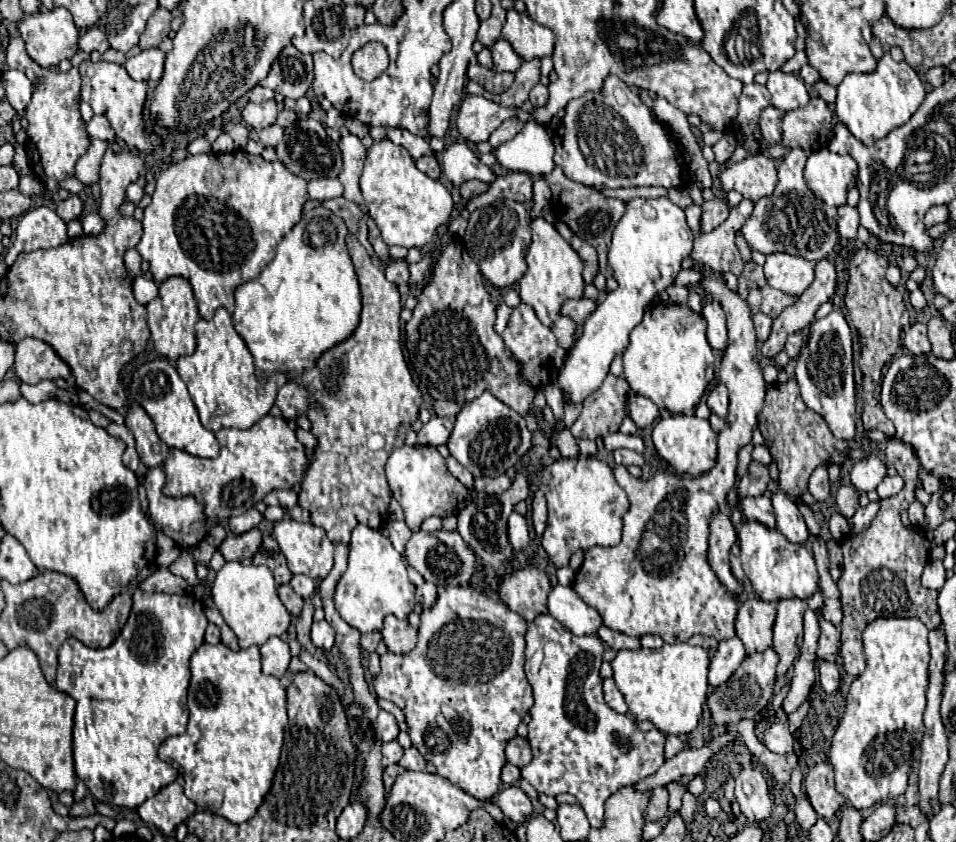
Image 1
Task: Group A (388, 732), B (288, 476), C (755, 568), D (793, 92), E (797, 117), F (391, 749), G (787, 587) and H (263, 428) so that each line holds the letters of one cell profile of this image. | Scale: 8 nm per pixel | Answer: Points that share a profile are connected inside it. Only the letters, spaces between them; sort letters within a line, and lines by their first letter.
A
B H
C G
D
E
F

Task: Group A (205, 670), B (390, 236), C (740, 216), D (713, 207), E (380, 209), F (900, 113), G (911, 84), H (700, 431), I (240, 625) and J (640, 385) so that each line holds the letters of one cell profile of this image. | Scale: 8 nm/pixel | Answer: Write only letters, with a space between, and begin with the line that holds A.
A
B E
C
D
F G
H
I
J

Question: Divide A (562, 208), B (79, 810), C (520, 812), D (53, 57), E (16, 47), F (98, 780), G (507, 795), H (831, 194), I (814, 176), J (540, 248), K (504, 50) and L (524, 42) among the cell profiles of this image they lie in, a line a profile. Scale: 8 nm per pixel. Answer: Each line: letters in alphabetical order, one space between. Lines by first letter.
A
B
C G
D
E
F
H I
J
K
L

